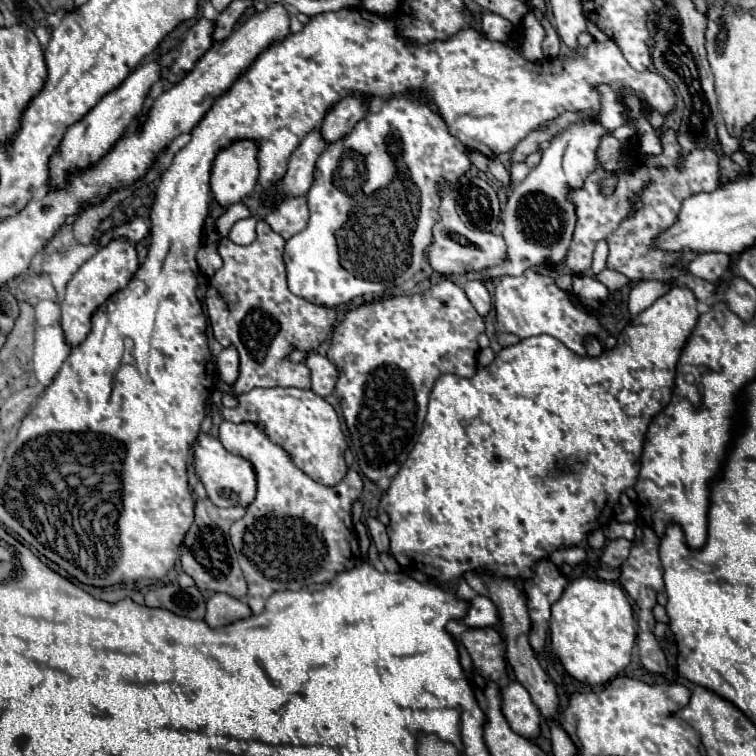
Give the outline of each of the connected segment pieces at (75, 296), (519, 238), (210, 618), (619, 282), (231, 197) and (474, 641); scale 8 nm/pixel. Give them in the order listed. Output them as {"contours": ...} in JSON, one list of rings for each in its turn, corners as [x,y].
{"contours":[[[[112,239],[106,247],[102,247],[92,259],[88,259],[78,271],[76,275],[68,281],[66,285],[66,295],[64,301],[60,303],[62,309],[62,329],[66,335],[66,341],[70,345],[82,343],[90,331],[90,317],[92,313],[98,309],[98,305],[102,305],[112,293],[120,291],[120,287],[126,287],[128,281],[132,279],[132,275],[138,269],[138,253],[136,247],[128,241],[128,239]]],[[[598,121],[574,123],[542,151],[540,165],[512,189],[502,211],[502,237],[508,245],[508,263],[498,267],[502,275],[522,275],[528,267],[558,265],[564,261],[576,227],[576,207],[568,199],[568,193],[580,189],[594,171],[596,143],[600,143]]],[[[214,593],[208,601],[206,601],[206,625],[216,629],[216,627],[224,627],[224,625],[230,625],[234,621],[240,621],[240,619],[246,619],[250,617],[252,611],[250,607],[240,601],[240,599],[232,599],[230,595],[220,595],[220,593]]],[[[604,269],[604,271],[600,271],[600,273],[596,275],[596,279],[598,279],[600,283],[604,283],[604,285],[610,289],[610,293],[614,293],[614,291],[622,289],[624,285],[632,283],[626,275],[622,275],[622,273],[618,273],[618,271],[612,271],[612,269]]],[[[236,141],[214,159],[210,191],[220,207],[230,207],[246,199],[258,183],[256,143]]],[[[468,629],[462,633],[462,643],[480,675],[492,681],[500,681],[506,675],[506,647],[498,629]]]]}

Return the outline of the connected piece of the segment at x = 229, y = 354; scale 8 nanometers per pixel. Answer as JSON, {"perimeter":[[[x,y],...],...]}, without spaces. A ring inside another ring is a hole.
{"perimeter":[[[234,345],[222,349],[222,353],[216,357],[216,363],[218,363],[218,373],[220,373],[220,379],[234,385],[234,381],[238,379],[238,373],[240,373],[240,357],[238,357],[238,351]]]}

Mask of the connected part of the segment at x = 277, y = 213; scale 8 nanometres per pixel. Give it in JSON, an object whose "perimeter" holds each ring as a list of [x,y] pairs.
{"perimeter":[[[306,195],[300,197],[286,197],[272,213],[264,217],[264,221],[270,225],[274,233],[278,233],[282,239],[290,239],[298,231],[302,231],[308,225],[308,205]]]}

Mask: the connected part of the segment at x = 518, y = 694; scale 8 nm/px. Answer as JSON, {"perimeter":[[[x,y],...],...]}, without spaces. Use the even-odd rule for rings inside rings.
{"perimeter":[[[510,683],[504,689],[504,717],[510,727],[524,739],[536,739],[540,733],[540,711],[532,703],[528,691],[520,683]]]}

